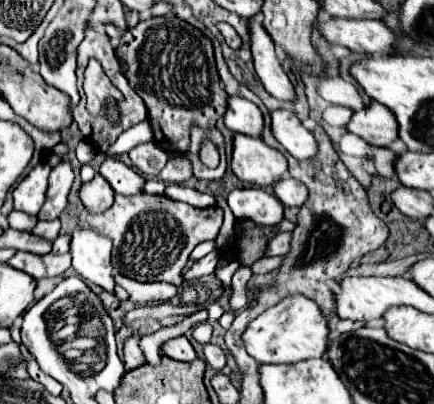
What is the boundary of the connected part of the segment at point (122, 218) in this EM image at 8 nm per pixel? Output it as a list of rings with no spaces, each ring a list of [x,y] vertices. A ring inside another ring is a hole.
[[[147,193],[135,197],[115,195],[115,203],[107,213],[93,215],[83,211],[81,217],[97,233],[113,241],[113,267],[117,273],[135,281],[165,281],[177,287],[183,283],[181,273],[193,247],[201,241],[215,239],[223,223],[223,211],[219,207],[197,209],[165,195]]]

